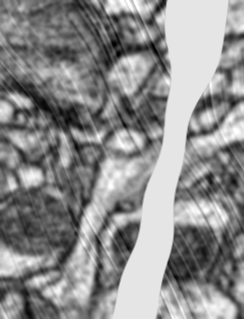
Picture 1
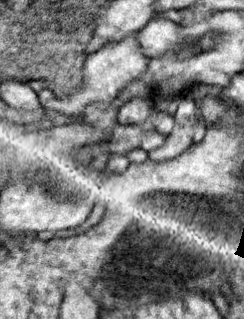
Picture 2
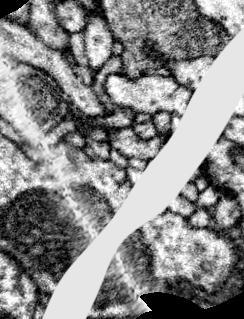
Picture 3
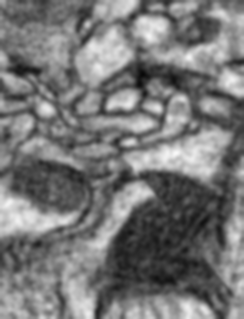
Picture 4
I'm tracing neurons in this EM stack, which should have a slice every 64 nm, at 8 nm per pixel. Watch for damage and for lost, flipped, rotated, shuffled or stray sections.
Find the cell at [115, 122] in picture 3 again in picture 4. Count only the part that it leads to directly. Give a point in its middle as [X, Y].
[93, 101]

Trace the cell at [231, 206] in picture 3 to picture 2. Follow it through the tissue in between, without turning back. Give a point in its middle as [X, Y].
[214, 109]

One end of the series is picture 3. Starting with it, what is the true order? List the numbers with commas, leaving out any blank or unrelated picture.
3, 2, 4, 1

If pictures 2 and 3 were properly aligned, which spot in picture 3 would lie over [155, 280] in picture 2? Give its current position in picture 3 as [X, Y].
[30, 240]

